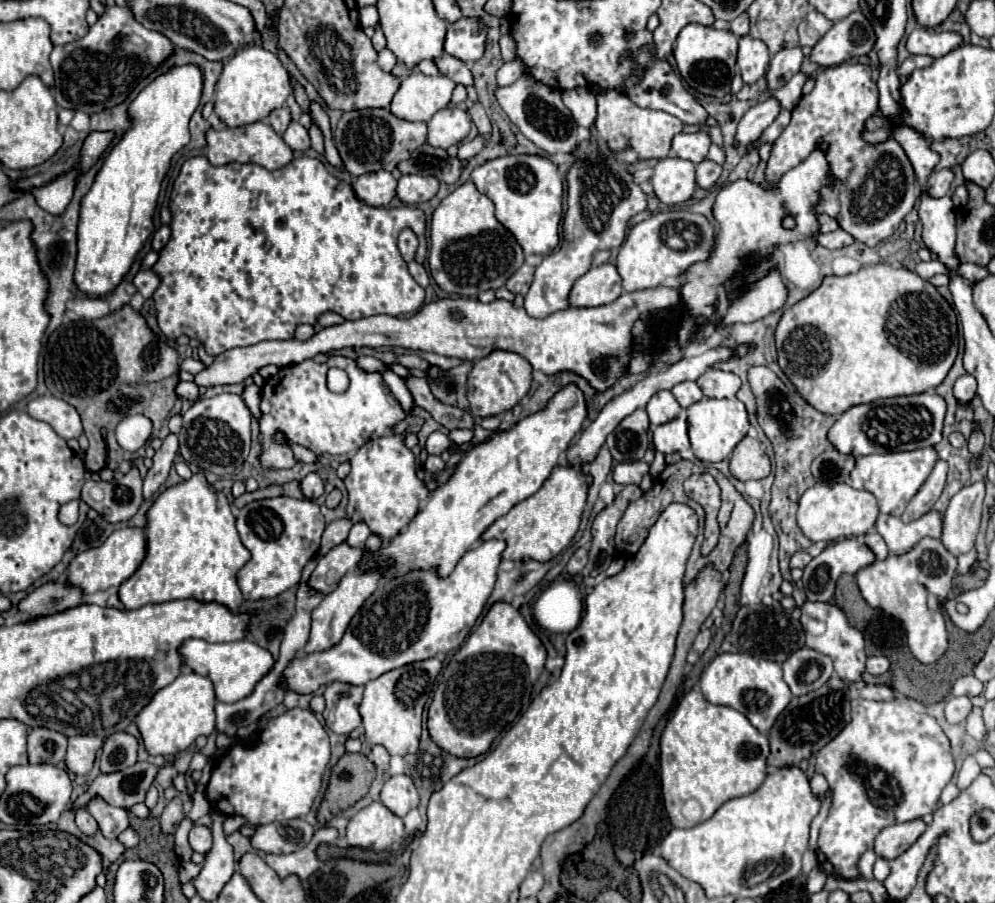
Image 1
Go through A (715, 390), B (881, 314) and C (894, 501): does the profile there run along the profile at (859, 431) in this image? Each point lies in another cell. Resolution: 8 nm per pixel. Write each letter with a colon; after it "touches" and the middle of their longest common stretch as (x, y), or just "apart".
A: apart
B: touches (885, 398)
C: touches (894, 451)

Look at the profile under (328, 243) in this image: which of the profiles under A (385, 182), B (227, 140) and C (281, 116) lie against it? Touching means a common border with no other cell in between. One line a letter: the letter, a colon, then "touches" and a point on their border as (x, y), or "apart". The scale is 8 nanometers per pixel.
A: touches (365, 202)
B: touches (244, 163)
C: apart

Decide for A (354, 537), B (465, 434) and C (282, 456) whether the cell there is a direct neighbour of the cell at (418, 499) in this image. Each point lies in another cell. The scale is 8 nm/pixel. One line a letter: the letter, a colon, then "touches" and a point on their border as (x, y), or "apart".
A: touches (365, 523)
B: apart
C: touches (369, 440)

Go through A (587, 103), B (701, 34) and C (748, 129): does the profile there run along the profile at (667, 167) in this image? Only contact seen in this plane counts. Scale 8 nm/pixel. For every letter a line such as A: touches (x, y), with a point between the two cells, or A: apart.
A: apart
B: apart
C: apart

